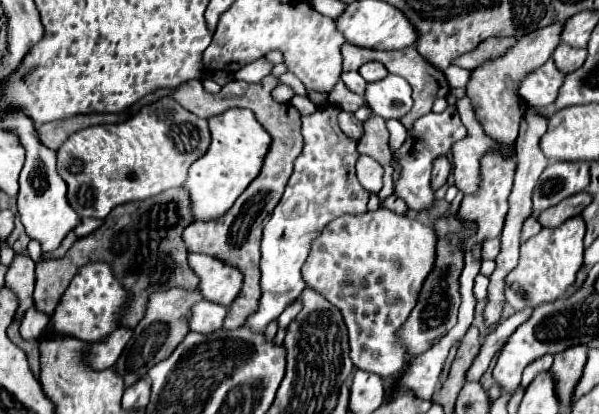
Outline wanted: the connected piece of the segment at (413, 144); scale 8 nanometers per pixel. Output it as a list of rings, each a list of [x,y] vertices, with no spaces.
[[[447,106],[441,114],[425,114],[423,118],[419,118],[415,124],[413,124],[413,130],[407,132],[407,140],[405,144],[393,152],[397,158],[399,158],[399,164],[403,168],[401,172],[401,178],[395,182],[395,196],[403,198],[407,202],[407,206],[415,212],[423,212],[423,210],[429,210],[433,208],[435,204],[435,192],[429,184],[429,176],[431,176],[431,164],[437,156],[441,154],[447,154],[451,150],[451,146],[465,138],[467,136],[467,128],[463,126],[461,118],[459,118],[459,112],[455,106]]]

